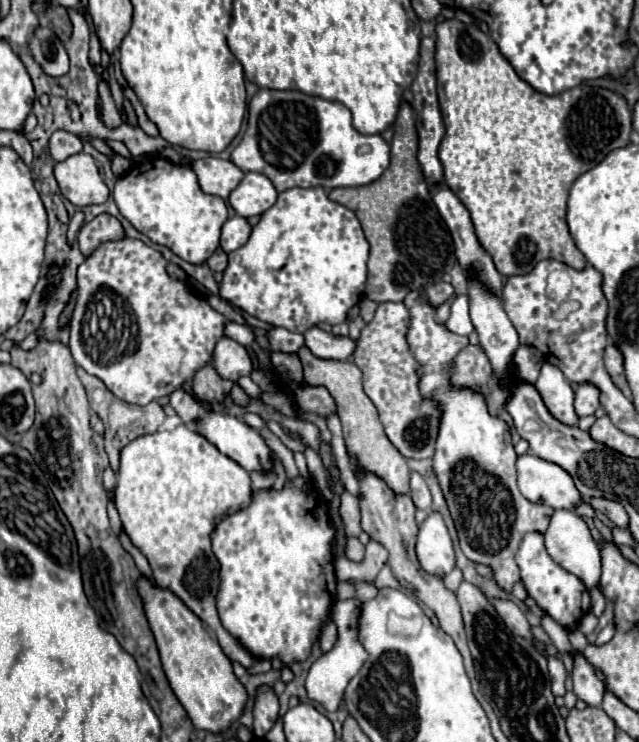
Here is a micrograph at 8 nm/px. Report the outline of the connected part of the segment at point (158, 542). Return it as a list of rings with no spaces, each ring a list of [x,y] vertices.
[[[178,415],[167,416],[156,434],[136,438],[120,454],[116,508],[126,534],[130,536],[132,544],[138,546],[140,552],[148,558],[158,586],[172,590],[210,628],[222,652],[232,662],[242,664],[246,670],[254,666],[256,658],[218,620],[216,596],[220,588],[220,574],[218,574],[220,562],[212,552],[210,536],[222,518],[248,508],[252,498],[254,498],[254,488],[250,474],[242,470],[242,466],[238,466],[234,460],[224,456],[212,442],[208,442],[200,432],[197,432],[196,428],[184,424]]]

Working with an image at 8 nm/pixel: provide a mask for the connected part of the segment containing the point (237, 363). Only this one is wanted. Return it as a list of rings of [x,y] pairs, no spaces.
[[[222,336],[214,348],[212,366],[224,380],[236,382],[238,378],[250,374],[252,360],[250,360],[250,356],[242,344]]]

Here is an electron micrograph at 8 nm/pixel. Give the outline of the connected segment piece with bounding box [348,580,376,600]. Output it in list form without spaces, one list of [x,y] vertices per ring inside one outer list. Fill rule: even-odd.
[[[348,580],[348,582],[356,588],[360,600],[368,600],[368,598],[372,598],[376,594],[376,588],[370,582],[354,582],[354,580]]]

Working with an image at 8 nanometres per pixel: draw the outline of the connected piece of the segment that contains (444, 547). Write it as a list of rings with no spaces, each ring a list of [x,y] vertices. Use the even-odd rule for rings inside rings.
[[[432,512],[420,524],[416,554],[424,572],[432,576],[442,578],[454,568],[454,546],[452,546],[448,528],[438,512]]]

